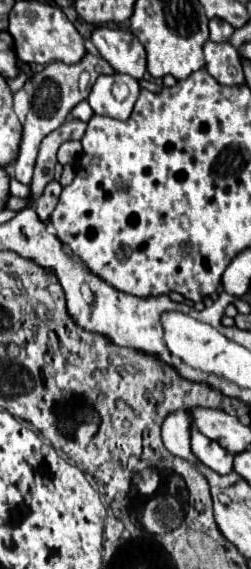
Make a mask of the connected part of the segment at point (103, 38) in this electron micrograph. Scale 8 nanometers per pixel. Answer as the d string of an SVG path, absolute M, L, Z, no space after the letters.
M100 26L100 28L94 28L90 40L98 48L100 56L116 72L130 74L136 80L144 76L146 72L144 46L140 44L140 40L136 40L136 36L132 36L132 32L124 28Z

